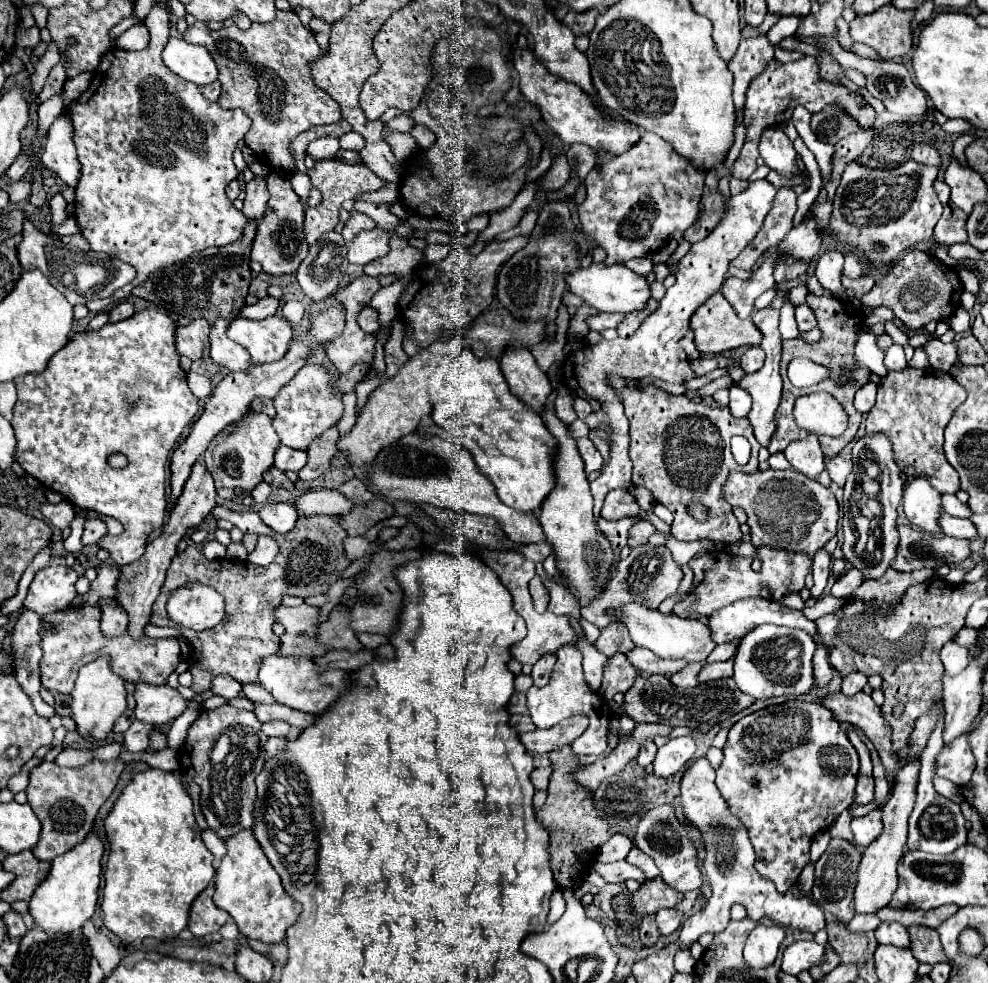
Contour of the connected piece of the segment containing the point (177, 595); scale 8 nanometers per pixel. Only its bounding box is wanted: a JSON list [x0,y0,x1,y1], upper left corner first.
[167,582,225,632]

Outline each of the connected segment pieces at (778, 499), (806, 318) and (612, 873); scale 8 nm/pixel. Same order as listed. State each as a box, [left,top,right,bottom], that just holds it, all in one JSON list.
[[721,468,839,558],[795,304,817,332],[593,860,645,882]]

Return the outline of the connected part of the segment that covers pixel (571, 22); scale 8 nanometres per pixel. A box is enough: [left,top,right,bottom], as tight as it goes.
[563,8,597,36]

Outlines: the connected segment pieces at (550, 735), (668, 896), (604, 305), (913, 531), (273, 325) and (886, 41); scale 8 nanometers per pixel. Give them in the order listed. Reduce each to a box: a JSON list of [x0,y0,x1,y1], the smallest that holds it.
[[519,716,587,754],[613,878,683,934],[565,262,651,314],[893,526,969,572],[227,316,293,364],[851,4,915,60]]

